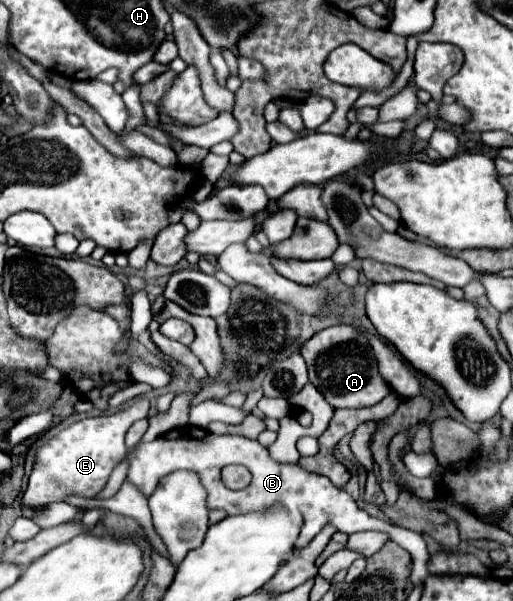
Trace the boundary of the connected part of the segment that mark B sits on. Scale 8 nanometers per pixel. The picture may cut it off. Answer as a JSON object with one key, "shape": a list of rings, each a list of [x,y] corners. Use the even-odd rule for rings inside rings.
{"shape":[[[186,425],[186,427],[172,429],[150,443],[140,443],[134,451],[126,455],[126,459],[128,459],[126,481],[138,487],[138,491],[144,497],[150,497],[154,493],[154,489],[158,487],[158,481],[164,475],[170,475],[180,469],[196,471],[200,475],[200,483],[204,483],[204,489],[208,491],[208,509],[222,509],[226,511],[226,515],[246,515],[246,513],[266,511],[268,507],[286,505],[290,501],[300,513],[306,515],[306,529],[300,531],[294,543],[294,549],[306,547],[310,539],[314,539],[314,535],[318,535],[322,527],[328,523],[332,523],[336,531],[346,533],[346,535],[356,533],[356,531],[382,531],[412,555],[410,579],[414,585],[422,583],[430,575],[428,571],[430,553],[426,549],[422,535],[404,527],[396,527],[390,521],[380,521],[376,517],[370,517],[366,511],[358,509],[354,499],[344,489],[334,487],[328,477],[310,473],[296,463],[284,465],[284,463],[274,461],[268,455],[266,447],[262,447],[258,441],[250,441],[240,435],[212,435],[206,429]],[[224,465],[244,465],[252,473],[250,485],[242,491],[230,491],[228,487],[224,487],[224,483],[220,481],[220,469]]]}

